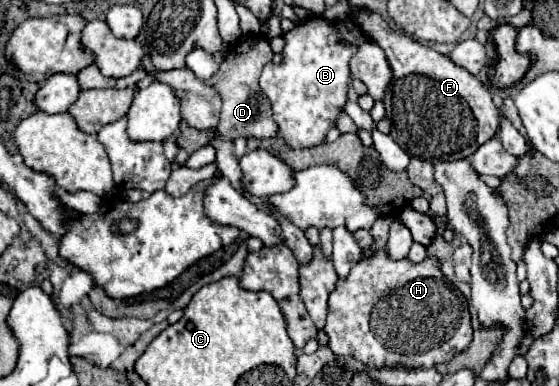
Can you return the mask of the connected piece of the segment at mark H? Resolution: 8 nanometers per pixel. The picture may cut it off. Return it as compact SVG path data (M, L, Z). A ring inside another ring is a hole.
M386 251L360 259L346 279L338 279L336 291L332 291L328 299L328 319L324 331L330 339L328 347L332 353L358 359L372 369L434 367L438 363L448 363L452 355L466 351L472 341L468 303L464 295L442 275L438 261L430 257L422 263L412 263L408 259L394 261Z

